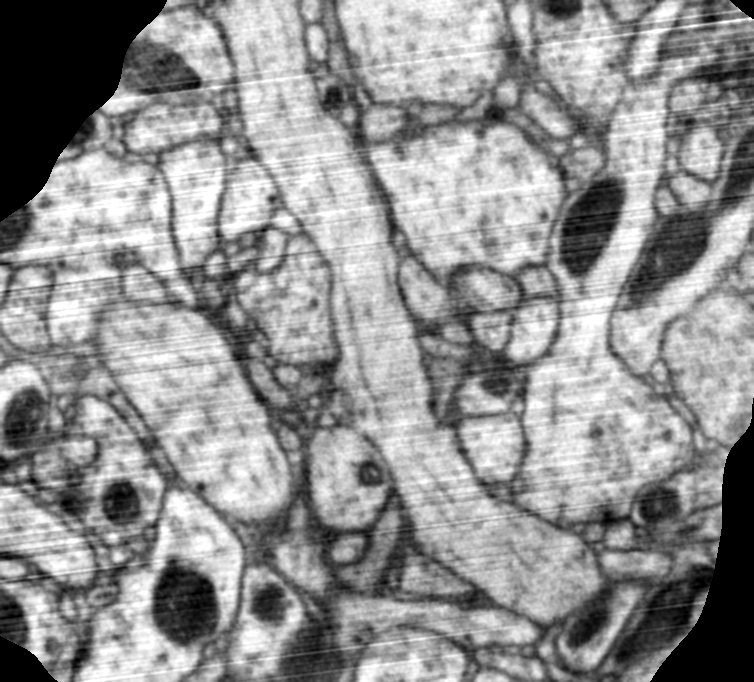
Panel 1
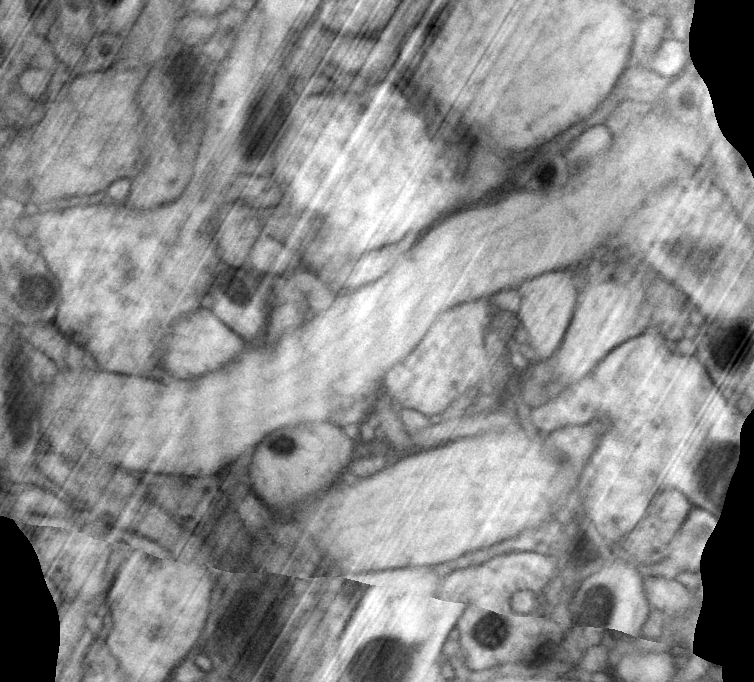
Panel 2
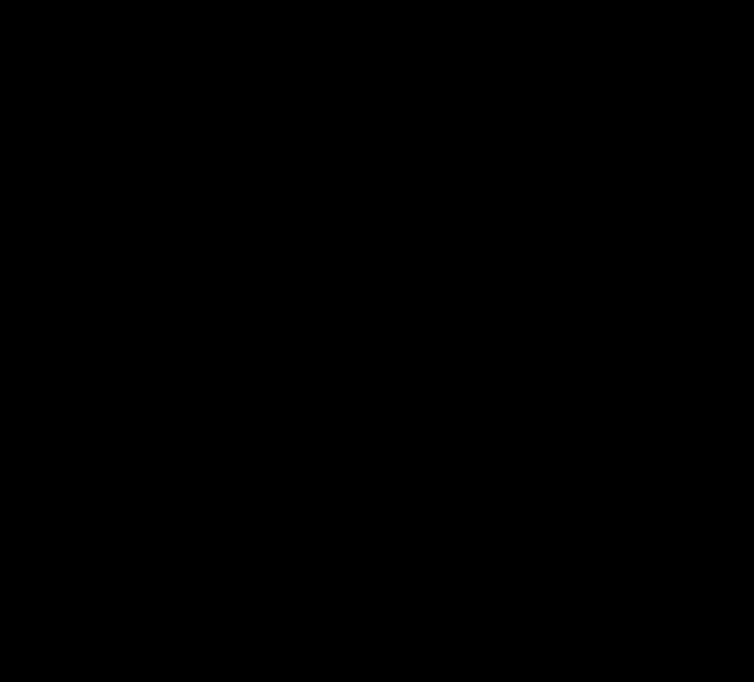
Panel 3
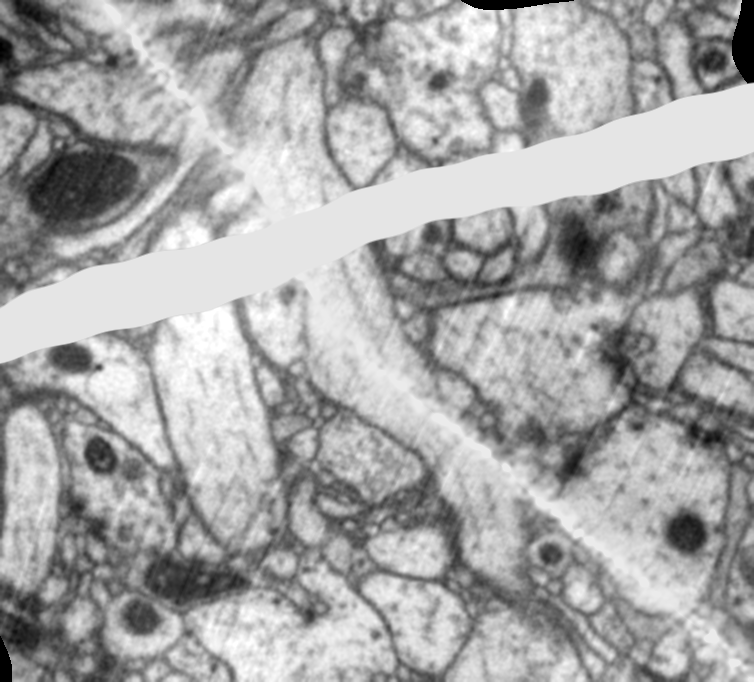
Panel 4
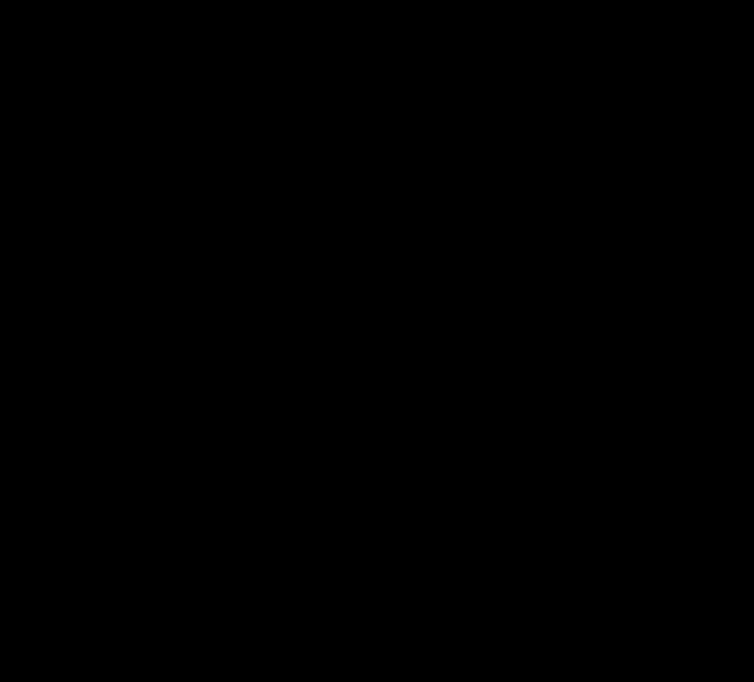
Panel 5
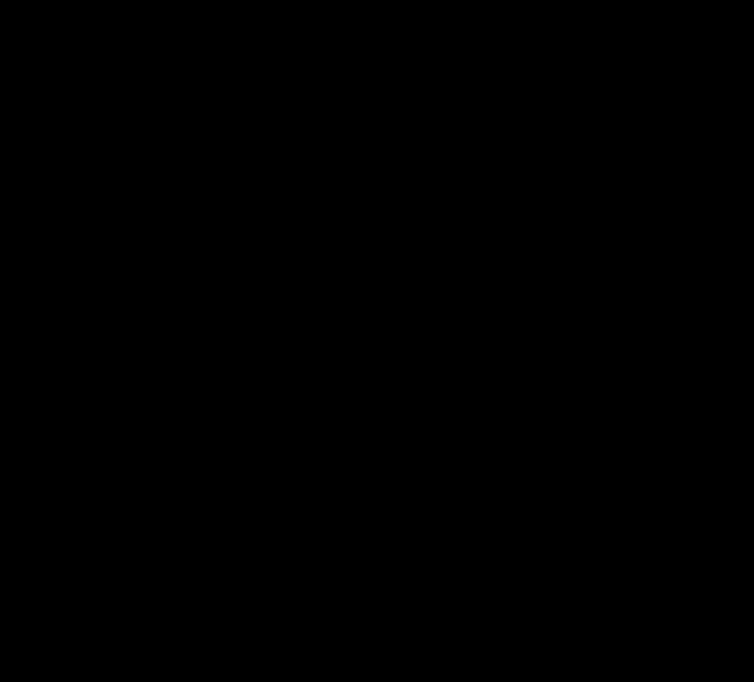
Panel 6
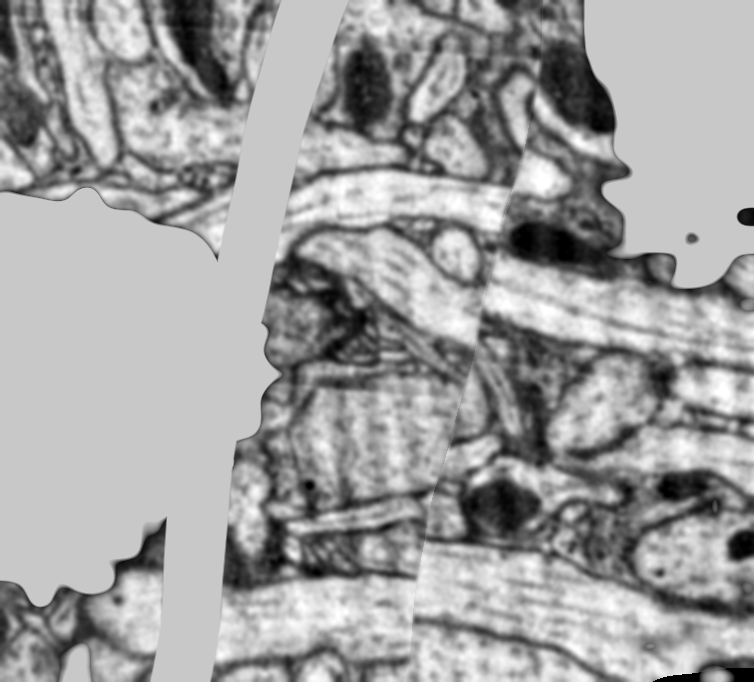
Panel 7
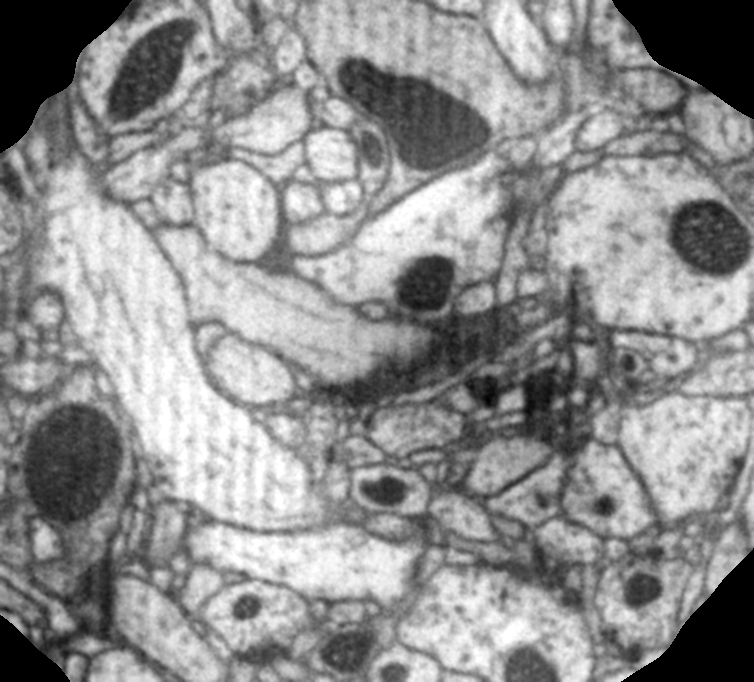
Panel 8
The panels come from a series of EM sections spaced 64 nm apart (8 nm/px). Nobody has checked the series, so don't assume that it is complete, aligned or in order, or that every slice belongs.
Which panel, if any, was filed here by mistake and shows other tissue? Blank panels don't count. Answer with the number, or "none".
7

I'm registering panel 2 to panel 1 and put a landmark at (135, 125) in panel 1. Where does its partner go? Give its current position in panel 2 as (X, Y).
(684, 316)

